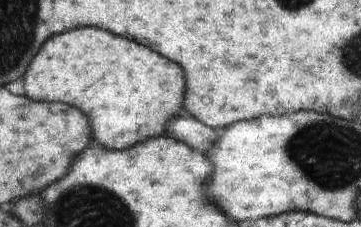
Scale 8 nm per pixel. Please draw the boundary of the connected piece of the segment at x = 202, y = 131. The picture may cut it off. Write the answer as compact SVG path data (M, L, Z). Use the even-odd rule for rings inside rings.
M187 113L177 116L170 121L170 128L166 129L167 135L182 141L191 149L205 154L208 149L218 140L219 130L205 125L198 119L191 117Z

